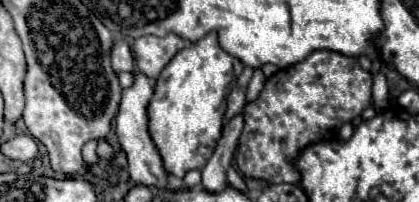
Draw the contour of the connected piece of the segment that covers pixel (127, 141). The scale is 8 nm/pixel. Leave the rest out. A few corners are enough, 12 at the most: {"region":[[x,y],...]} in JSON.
{"region":[[142,72],[122,90],[116,136],[128,174],[144,186],[166,186],[148,132],[154,88]]}

